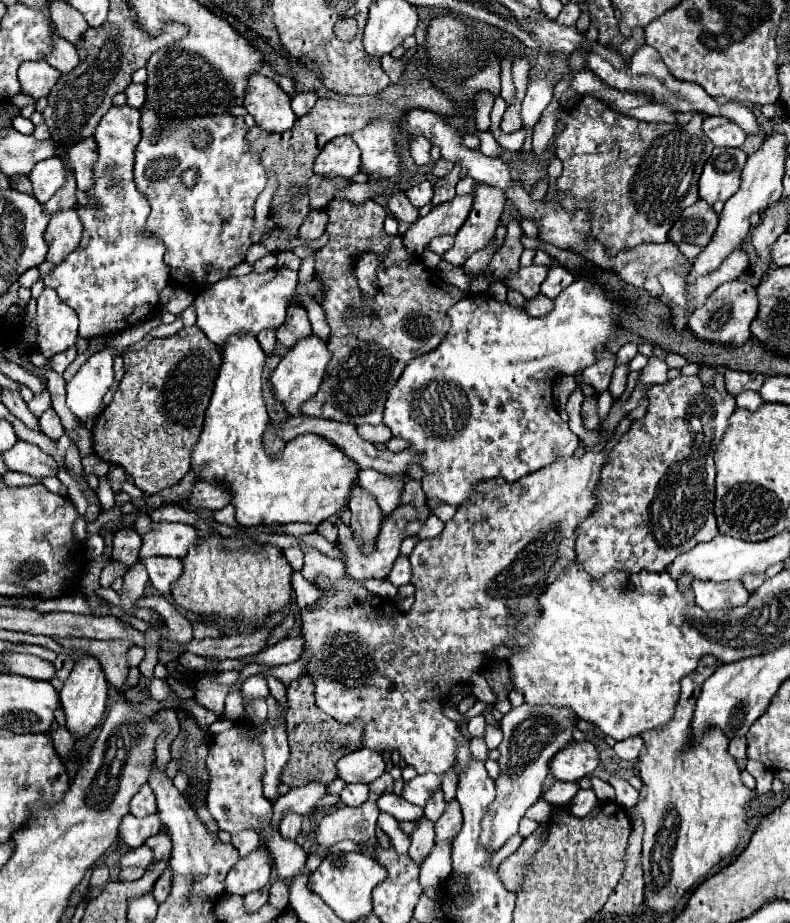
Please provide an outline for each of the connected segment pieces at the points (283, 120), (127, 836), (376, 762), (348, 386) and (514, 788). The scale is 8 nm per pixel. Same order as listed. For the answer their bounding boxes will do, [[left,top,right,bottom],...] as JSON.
[[244,73,298,131],[120,813,160,847],[336,747,386,785],[300,199,466,425],[480,705,576,851]]

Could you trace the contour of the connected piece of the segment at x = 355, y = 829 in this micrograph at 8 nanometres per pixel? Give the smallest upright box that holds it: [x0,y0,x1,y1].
[316,793,380,847]

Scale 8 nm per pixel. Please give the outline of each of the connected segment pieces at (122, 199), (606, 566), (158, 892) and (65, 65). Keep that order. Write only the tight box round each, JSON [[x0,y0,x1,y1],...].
[[44,105,170,339],[576,375,736,577],[152,869,170,903],[46,31,78,73]]

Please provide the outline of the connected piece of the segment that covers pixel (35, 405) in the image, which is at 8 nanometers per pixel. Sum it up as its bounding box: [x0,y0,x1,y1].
[28,391,50,417]

